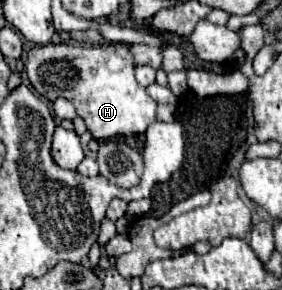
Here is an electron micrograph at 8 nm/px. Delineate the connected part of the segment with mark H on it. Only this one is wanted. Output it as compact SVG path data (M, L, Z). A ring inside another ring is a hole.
M60 42L34 46L24 66L36 92L50 102L60 96L68 98L96 140L144 134L156 120L156 102L136 82L132 54L128 54L126 44L84 46Z

